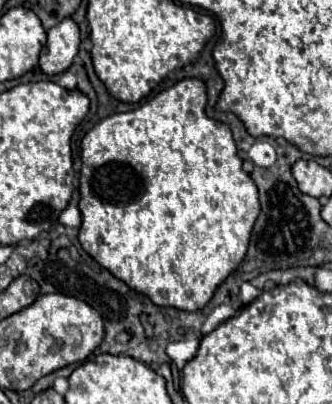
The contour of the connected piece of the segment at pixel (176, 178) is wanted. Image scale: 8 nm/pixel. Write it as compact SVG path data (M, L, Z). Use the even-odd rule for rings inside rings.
M188 78L182 80L178 84L174 84L172 88L156 94L152 100L148 100L146 104L142 104L136 110L130 112L120 112L120 114L112 114L104 120L100 120L84 138L82 138L82 170L80 170L80 214L82 214L82 224L80 224L80 234L78 240L82 244L82 248L108 272L112 272L112 276L116 276L118 280L124 280L130 288L136 288L136 292L144 292L144 296L148 296L156 306L166 306L166 308L178 308L178 310L186 310L188 308L204 308L210 298L214 296L216 288L228 278L230 272L234 272L238 268L238 264L244 260L246 248L248 248L248 240L252 234L252 226L258 218L260 212L260 202L258 202L258 190L254 186L254 182L250 180L250 176L242 170L242 160L238 158L236 152L236 144L232 138L232 132L226 124L210 120L204 112L206 106L206 86L202 80L196 78Z

